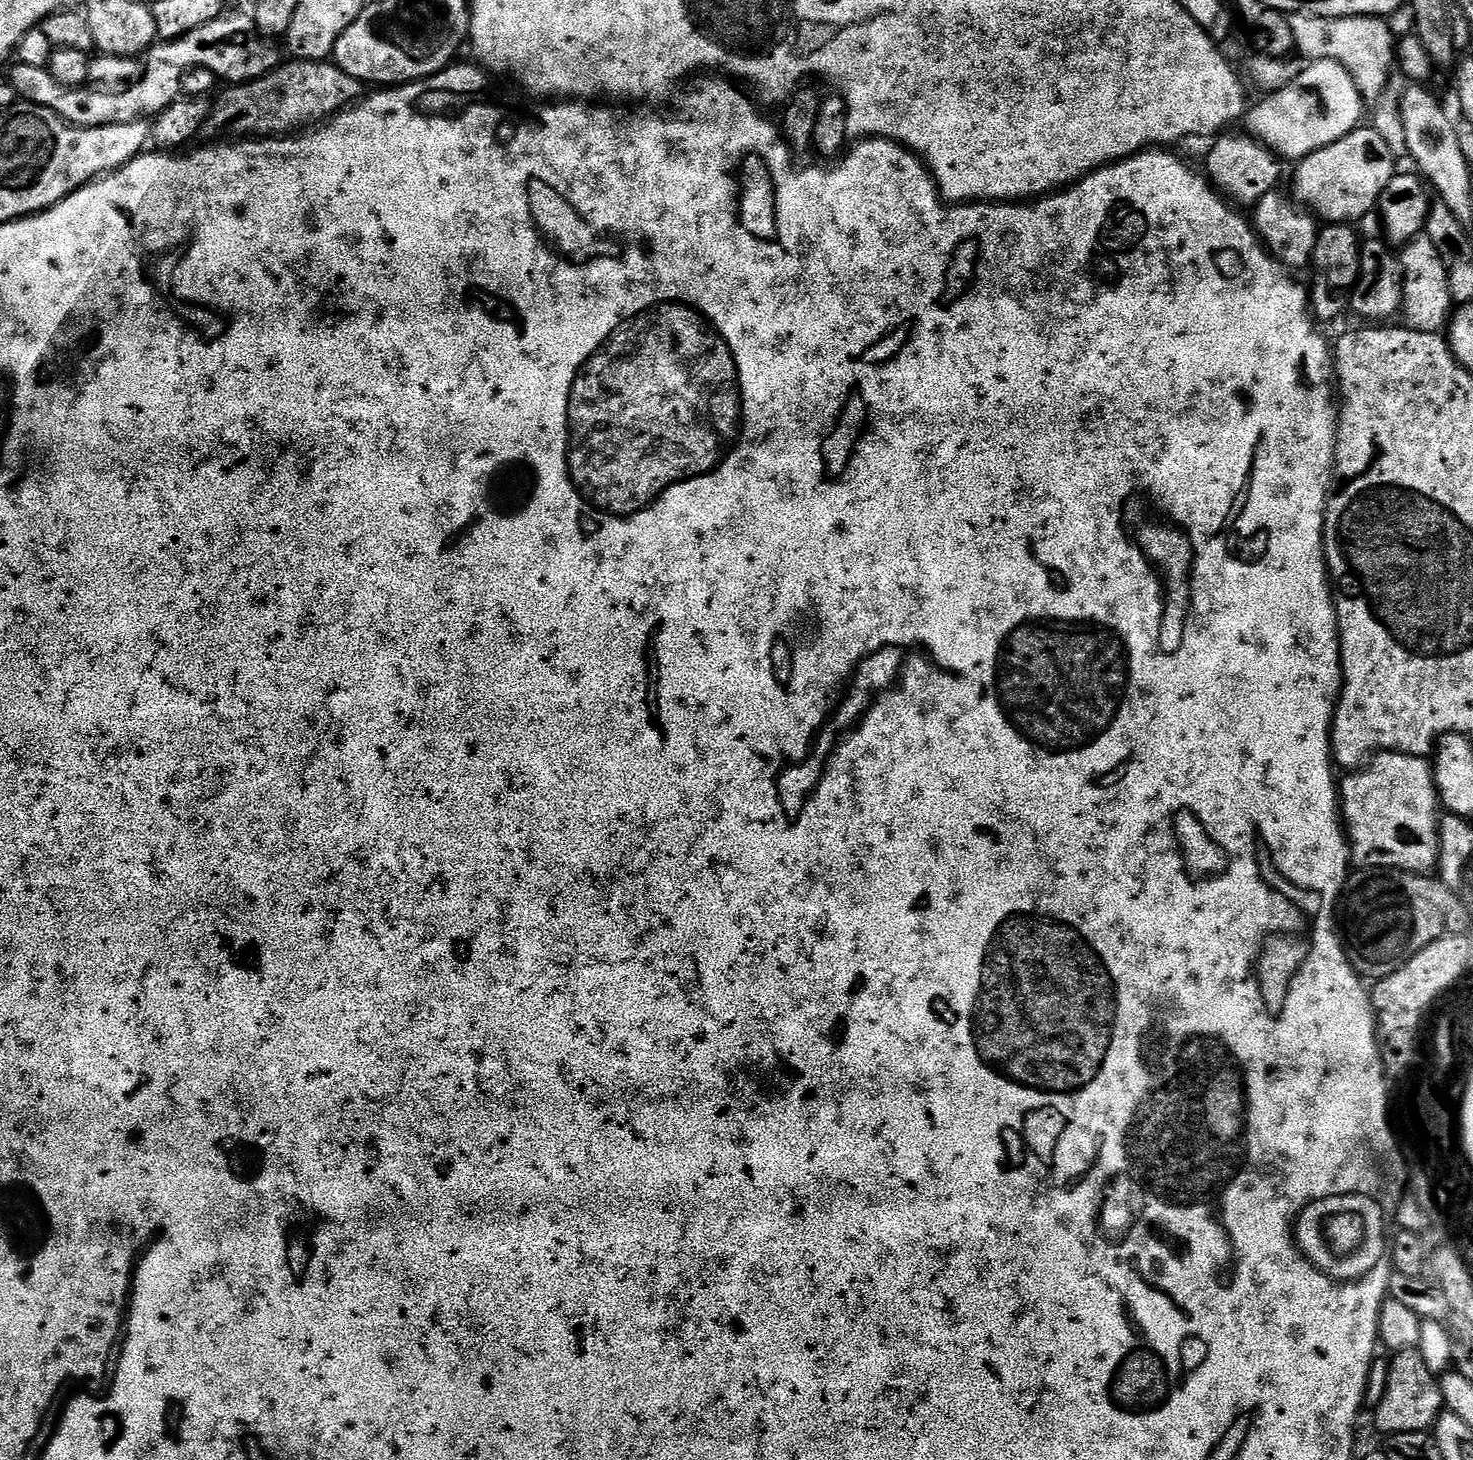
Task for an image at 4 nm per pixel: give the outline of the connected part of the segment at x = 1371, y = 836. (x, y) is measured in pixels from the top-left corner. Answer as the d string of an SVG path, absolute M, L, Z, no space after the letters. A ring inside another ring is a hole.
M1381 750L1367 766L1345 776L1338 784L1338 807L1351 855L1369 855L1367 867L1372 870L1431 873L1439 855L1438 797L1431 763L1423 756Z

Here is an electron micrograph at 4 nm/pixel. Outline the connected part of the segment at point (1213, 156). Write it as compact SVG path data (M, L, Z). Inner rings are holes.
M1236 130L1225 131L1211 141L1213 144L1212 149L1208 152L1206 176L1229 201L1235 202L1237 205L1252 206L1267 192L1273 191L1277 187L1276 182L1280 178L1281 161L1276 153L1271 152L1267 146L1252 136L1232 131Z

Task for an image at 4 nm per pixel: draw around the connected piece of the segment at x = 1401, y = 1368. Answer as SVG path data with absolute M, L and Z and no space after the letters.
M1407 1348L1395 1353L1389 1361L1386 1390L1382 1402L1372 1414L1380 1433L1392 1435L1427 1431L1435 1425L1435 1420L1443 1408L1435 1375L1426 1366L1419 1349Z

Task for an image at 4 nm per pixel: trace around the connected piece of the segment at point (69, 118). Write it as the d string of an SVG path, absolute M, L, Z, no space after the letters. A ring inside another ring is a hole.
M230 12L220 15L216 20L208 20L176 40L153 44L143 57L145 60L144 64L142 60L142 71L131 83L119 90L93 90L88 86L67 88L54 82L47 67L26 66L19 62L13 63L13 68L8 72L8 80L12 83L13 90L20 95L17 97L21 101L50 110L66 123L79 128L155 118L181 95L180 74L188 68L208 68L216 75L217 81L234 85L257 80L280 67L282 57L272 45L275 43L271 39L262 38L245 13L243 16L240 12Z

